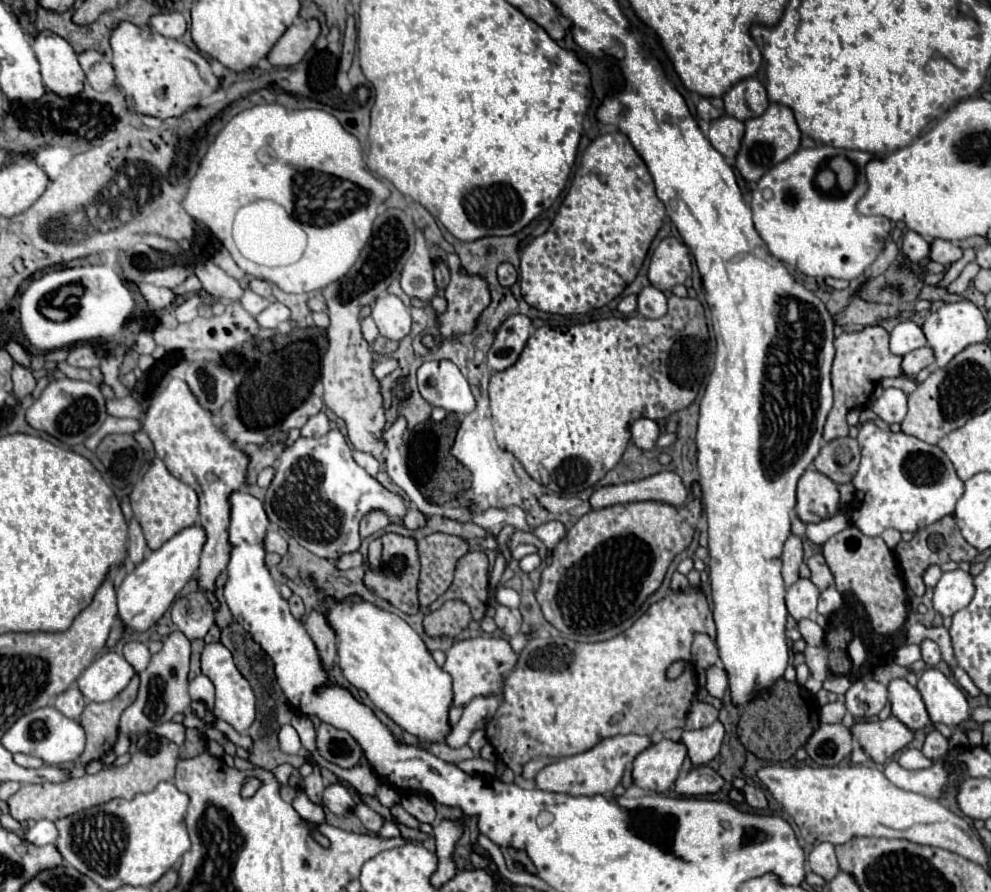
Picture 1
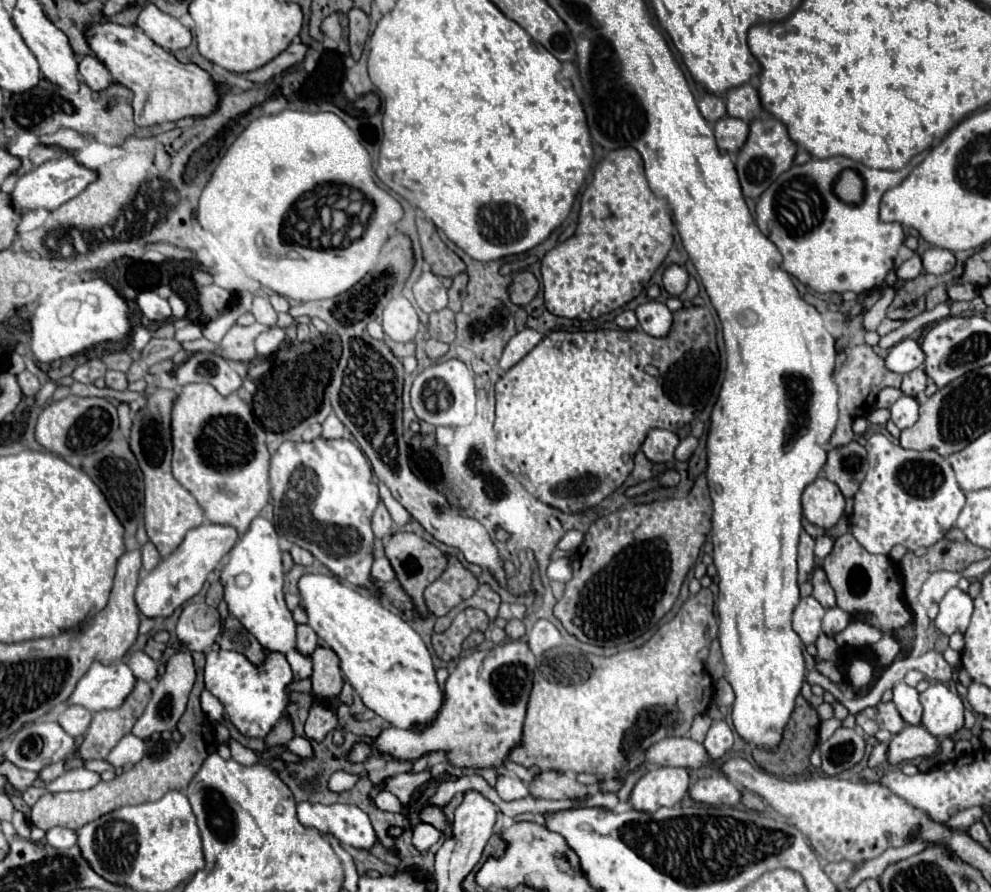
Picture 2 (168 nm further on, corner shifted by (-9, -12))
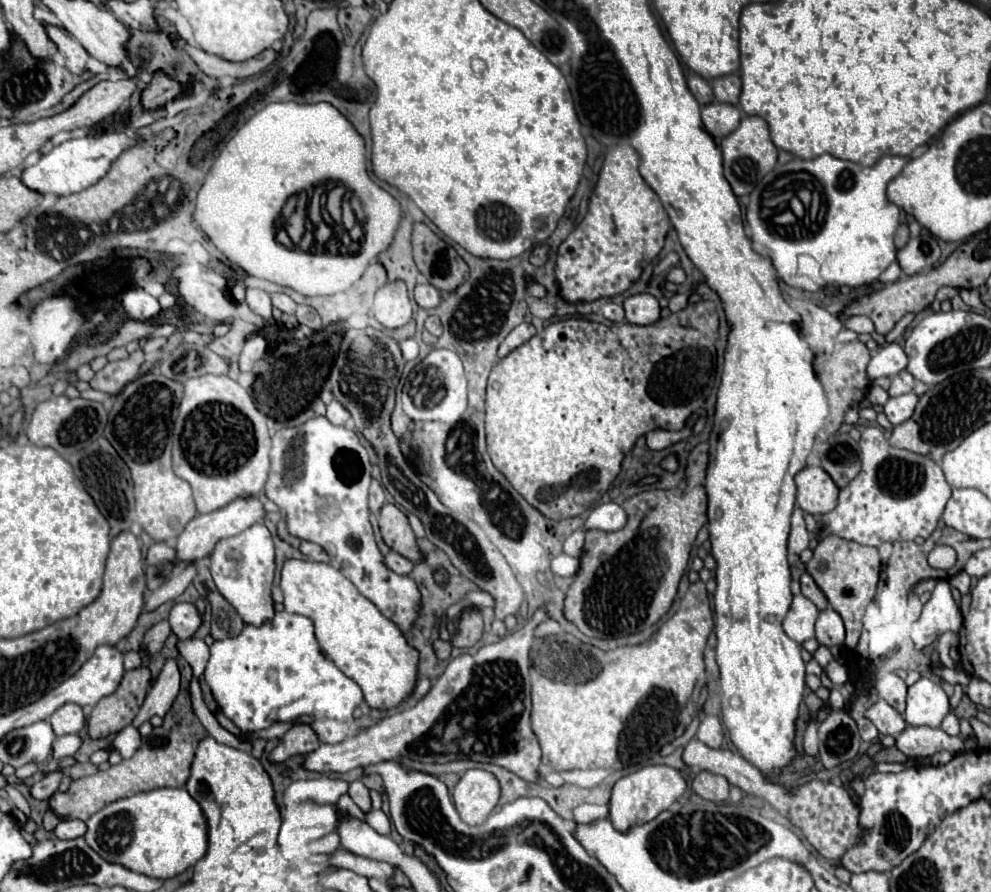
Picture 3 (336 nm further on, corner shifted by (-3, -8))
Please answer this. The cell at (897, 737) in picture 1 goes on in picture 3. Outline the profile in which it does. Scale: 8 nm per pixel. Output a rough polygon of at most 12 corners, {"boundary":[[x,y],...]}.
{"boundary":[[906,726],[896,748],[910,758],[942,750],[960,754],[960,736],[942,728]]}

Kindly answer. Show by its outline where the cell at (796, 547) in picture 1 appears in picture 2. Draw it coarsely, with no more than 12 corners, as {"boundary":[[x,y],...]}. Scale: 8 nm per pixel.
{"boundary":[[802,532],[798,546],[798,582],[814,570],[814,540]]}

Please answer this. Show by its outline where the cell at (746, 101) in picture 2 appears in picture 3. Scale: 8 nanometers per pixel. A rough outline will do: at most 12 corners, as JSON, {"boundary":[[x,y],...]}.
{"boundary":[[728,74],[712,80],[718,102],[738,104],[740,76]]}

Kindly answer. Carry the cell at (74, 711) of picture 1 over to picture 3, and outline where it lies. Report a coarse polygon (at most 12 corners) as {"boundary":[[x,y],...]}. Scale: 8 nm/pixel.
{"boundary":[[78,704],[50,716],[56,736],[78,734],[86,718]]}

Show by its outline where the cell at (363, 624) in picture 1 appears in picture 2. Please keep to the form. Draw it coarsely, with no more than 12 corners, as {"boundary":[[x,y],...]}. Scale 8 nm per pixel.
{"boundary":[[306,574],[308,626],[366,708],[402,730],[444,692],[426,644],[376,598]]}

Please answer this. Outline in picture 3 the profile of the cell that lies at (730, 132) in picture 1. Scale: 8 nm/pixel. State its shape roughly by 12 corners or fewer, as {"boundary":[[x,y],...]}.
{"boundary":[[712,102],[702,106],[702,122],[714,140],[740,124],[740,108]]}

